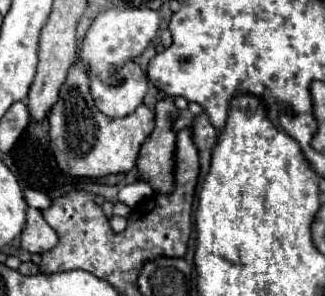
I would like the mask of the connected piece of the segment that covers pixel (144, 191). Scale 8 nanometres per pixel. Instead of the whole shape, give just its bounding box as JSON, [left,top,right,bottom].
[118,179,154,207]

